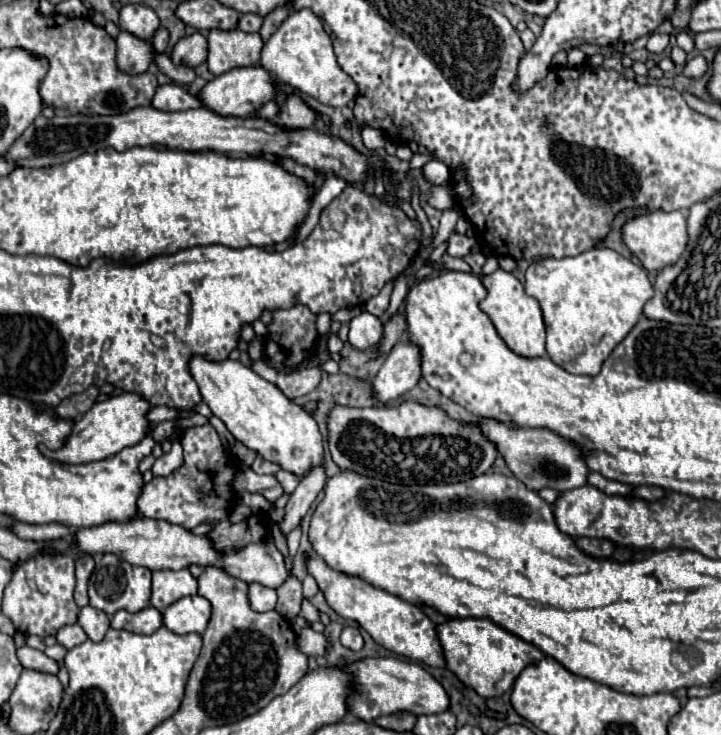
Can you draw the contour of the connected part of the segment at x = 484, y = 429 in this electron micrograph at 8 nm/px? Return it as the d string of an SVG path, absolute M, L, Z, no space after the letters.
M479 417L475 421L481 435L491 441L497 449L497 453L503 457L509 471L531 491L541 491L545 487L551 487L555 491L571 491L577 487L583 487L587 483L587 465L581 457L581 451L577 445L557 437L549 429L525 429L525 427L511 427L509 423L491 419L491 417Z

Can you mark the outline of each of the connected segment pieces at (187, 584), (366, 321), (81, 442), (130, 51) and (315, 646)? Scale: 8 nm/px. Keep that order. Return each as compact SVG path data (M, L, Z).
M163 569L163 571L153 571L153 595L151 595L151 605L159 611L165 611L173 601L187 597L187 595L197 595L197 579L189 573L189 569Z
M367 311L359 313L349 323L349 343L359 351L365 351L377 345L381 339L381 333L383 333L381 321Z
M121 393L117 397L109 397L101 403L95 403L93 409L89 409L89 413L73 421L71 435L65 439L61 449L53 451L53 459L61 463L77 465L77 463L91 463L91 461L101 461L117 455L121 449L131 447L145 437L149 427L145 419L147 409L149 409L149 403L141 401L137 393Z
M121 31L117 37L117 65L125 73L143 73L153 63L153 45L133 33Z
M303 629L297 633L297 645L299 649L309 657L321 657L329 649L329 639L313 629Z

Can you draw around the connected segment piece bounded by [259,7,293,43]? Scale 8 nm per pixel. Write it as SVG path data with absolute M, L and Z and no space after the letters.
M281 7L281 9L275 9L273 13L269 13L265 19L263 19L263 27L259 31L261 39L267 43L271 39L271 35L277 33L277 29L281 27L281 23L291 15L291 7Z

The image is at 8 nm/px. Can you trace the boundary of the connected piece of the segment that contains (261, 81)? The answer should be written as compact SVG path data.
M237 67L231 69L215 79L211 79L201 91L199 101L223 117L247 117L255 109L259 109L265 101L269 101L275 95L275 85L271 83L271 75L263 67Z

